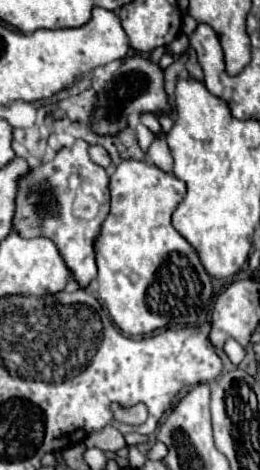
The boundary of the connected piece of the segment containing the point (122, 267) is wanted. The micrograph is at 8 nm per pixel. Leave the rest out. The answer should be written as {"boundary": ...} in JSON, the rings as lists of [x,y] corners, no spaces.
{"boundary":[[[123,160],[109,180],[111,210],[95,238],[99,296],[113,322],[129,336],[157,328],[197,324],[213,290],[193,246],[171,226],[171,214],[185,198],[185,182],[145,160]]]}

